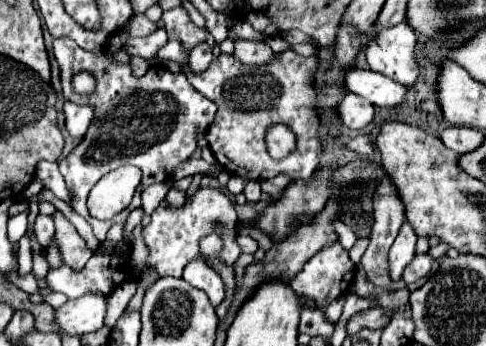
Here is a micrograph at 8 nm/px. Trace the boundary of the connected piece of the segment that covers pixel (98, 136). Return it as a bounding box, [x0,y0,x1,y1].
[54,37,218,241]

